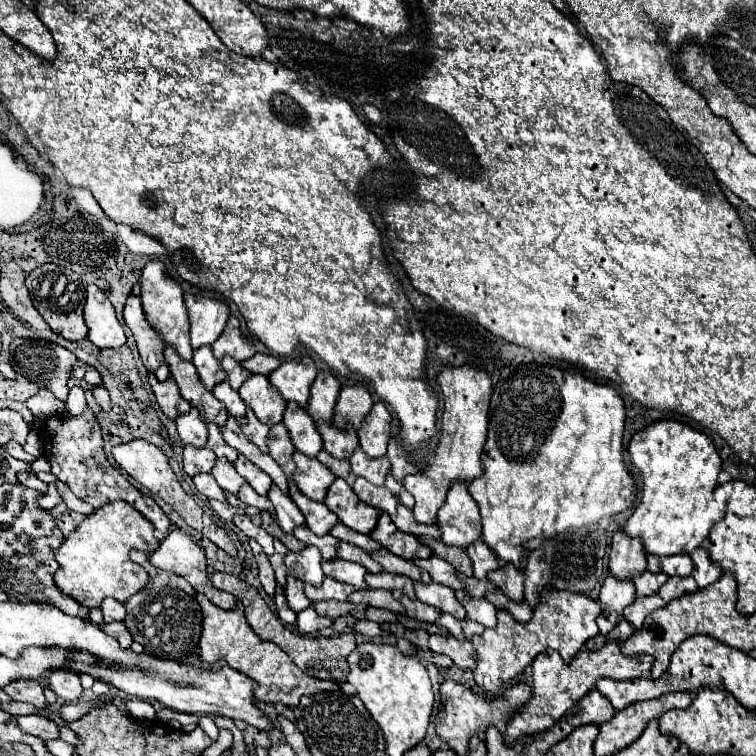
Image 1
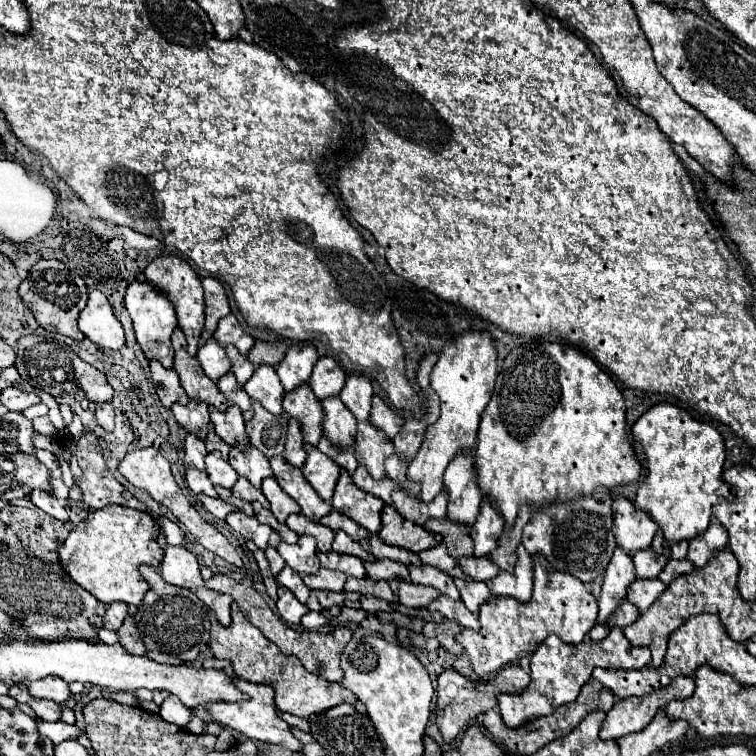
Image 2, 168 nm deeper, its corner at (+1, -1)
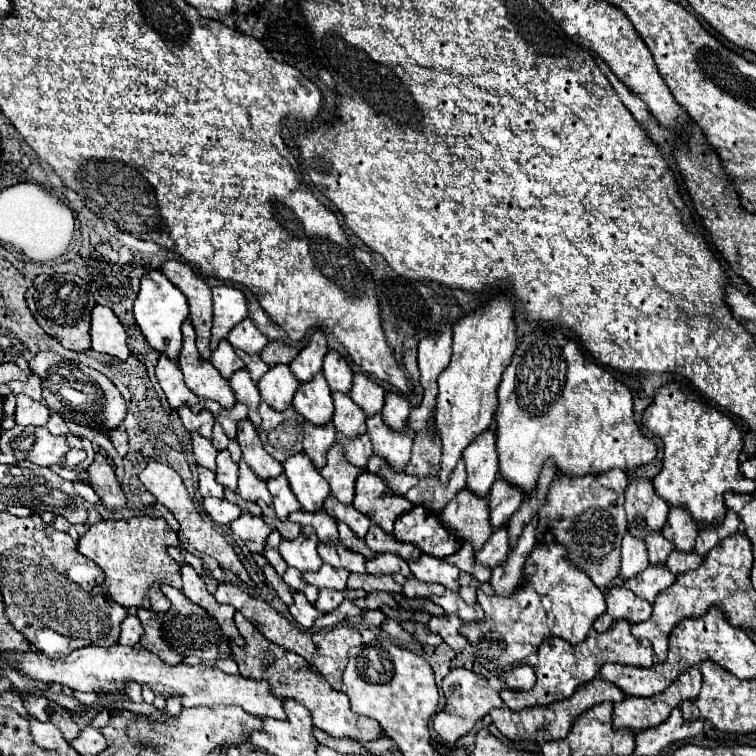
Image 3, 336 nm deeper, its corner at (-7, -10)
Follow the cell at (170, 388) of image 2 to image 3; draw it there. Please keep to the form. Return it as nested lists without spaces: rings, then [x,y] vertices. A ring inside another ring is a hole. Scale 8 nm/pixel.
[[[161,354],[159,362],[157,362],[157,368],[155,368],[155,374],[157,374],[159,386],[163,388],[163,392],[165,392],[165,396],[167,396],[173,410],[177,410],[183,404],[189,406],[193,412],[199,412],[203,408],[201,400],[183,382],[181,368],[167,354]]]

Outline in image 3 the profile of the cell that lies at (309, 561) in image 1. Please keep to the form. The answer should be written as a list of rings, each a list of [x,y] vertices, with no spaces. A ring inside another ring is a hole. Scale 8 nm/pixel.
[[[303,526],[301,534],[295,540],[283,540],[279,544],[279,552],[289,566],[301,572],[305,570],[313,572],[313,570],[319,570],[323,564],[323,560],[317,554],[317,542],[319,540],[315,530],[311,526]]]

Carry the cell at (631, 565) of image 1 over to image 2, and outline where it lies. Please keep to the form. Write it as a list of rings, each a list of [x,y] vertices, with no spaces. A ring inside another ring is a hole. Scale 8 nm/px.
[[[617,497],[613,503],[613,533],[617,547],[621,547],[627,555],[633,555],[651,547],[657,525],[653,525],[645,513],[637,513],[629,499]]]

